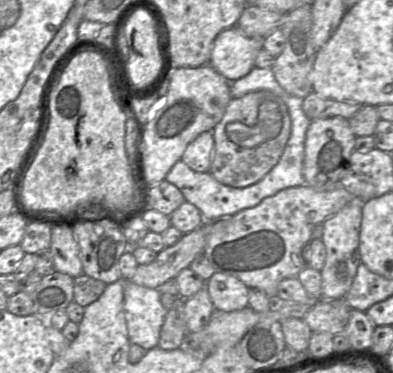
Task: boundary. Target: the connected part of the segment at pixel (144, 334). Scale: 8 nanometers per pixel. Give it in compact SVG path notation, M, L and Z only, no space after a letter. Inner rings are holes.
M129 280L123 281L123 292L130 343L146 350L156 347L168 312L161 304L159 291L137 285Z

